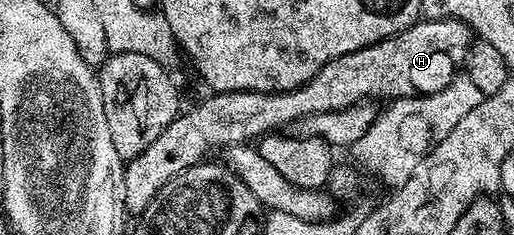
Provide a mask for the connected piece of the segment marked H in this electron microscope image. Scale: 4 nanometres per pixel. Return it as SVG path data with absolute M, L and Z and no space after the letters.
M454 18L418 20L414 26L408 26L395 36L323 64L311 81L294 90L282 94L214 93L209 96L213 98L203 99L194 110L178 113L177 119L154 142L147 144L139 156L125 162L125 209L130 215L140 216L171 179L197 165L208 155L205 153L216 146L249 144L280 131L280 126L300 123L302 118L312 114L359 106L373 100L369 98L394 100L439 92L447 88L466 65L470 47L471 31L467 24Z

